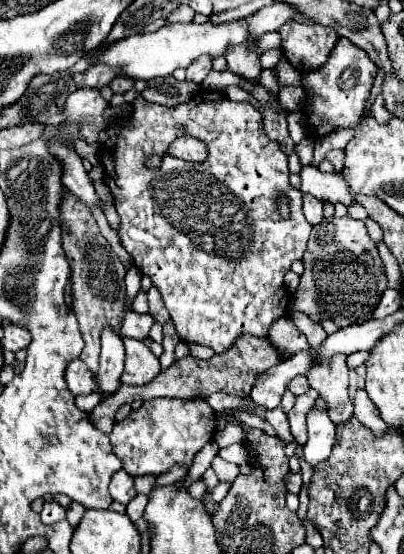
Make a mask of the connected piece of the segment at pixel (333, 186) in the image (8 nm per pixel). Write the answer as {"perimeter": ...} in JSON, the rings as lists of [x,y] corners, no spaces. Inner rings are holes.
{"perimeter":[[[303,167],[301,169],[301,193],[313,195],[319,201],[329,203],[343,203],[345,207],[355,205],[355,195],[351,195],[351,187],[339,173],[321,173],[317,167]]]}

